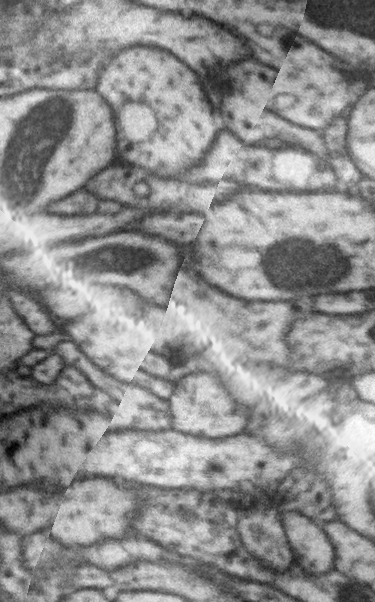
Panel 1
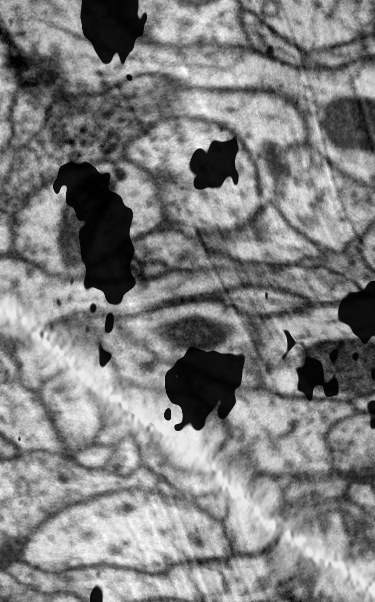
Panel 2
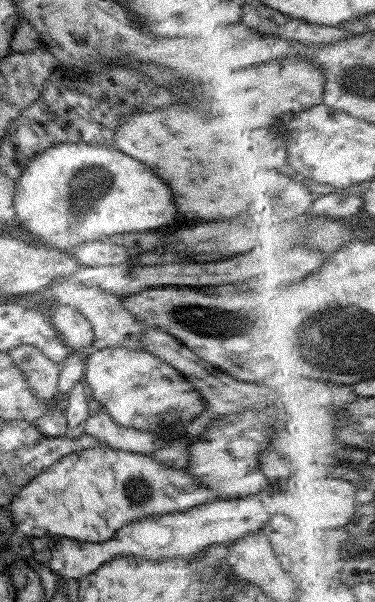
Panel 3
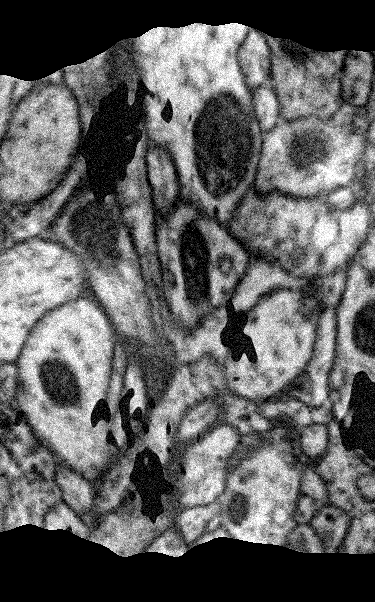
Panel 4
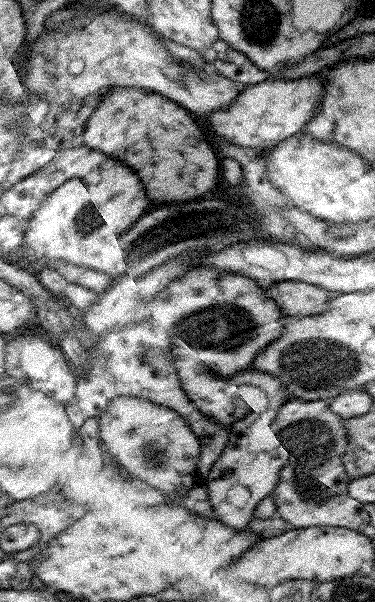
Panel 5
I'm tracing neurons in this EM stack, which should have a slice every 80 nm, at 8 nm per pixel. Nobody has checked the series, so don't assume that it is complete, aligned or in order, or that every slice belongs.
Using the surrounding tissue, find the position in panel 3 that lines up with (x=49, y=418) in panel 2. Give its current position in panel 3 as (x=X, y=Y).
(x=18, y=388)

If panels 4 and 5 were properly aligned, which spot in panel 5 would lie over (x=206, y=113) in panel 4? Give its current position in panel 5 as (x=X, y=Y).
(x=346, y=350)

